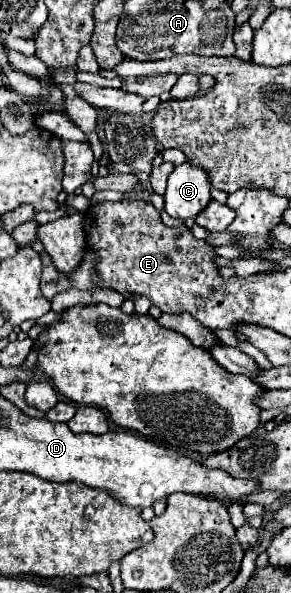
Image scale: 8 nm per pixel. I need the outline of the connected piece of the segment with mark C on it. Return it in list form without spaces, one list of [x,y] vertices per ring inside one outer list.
[[[189,163],[173,169],[167,181],[165,211],[171,217],[189,219],[197,217],[211,201],[211,183],[207,171]]]

